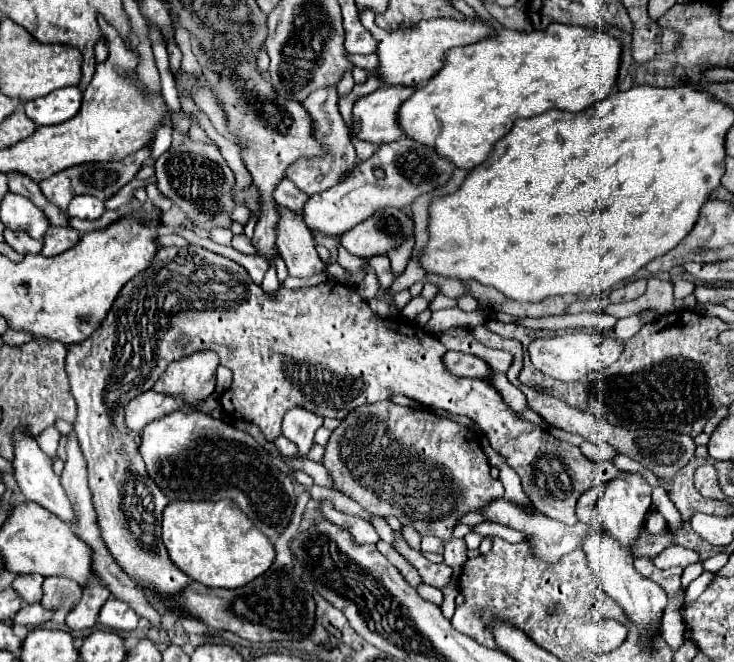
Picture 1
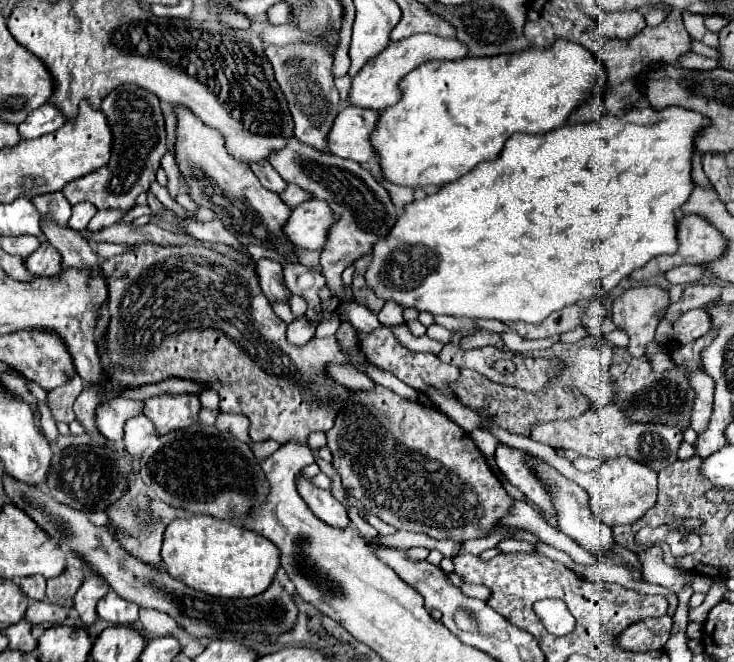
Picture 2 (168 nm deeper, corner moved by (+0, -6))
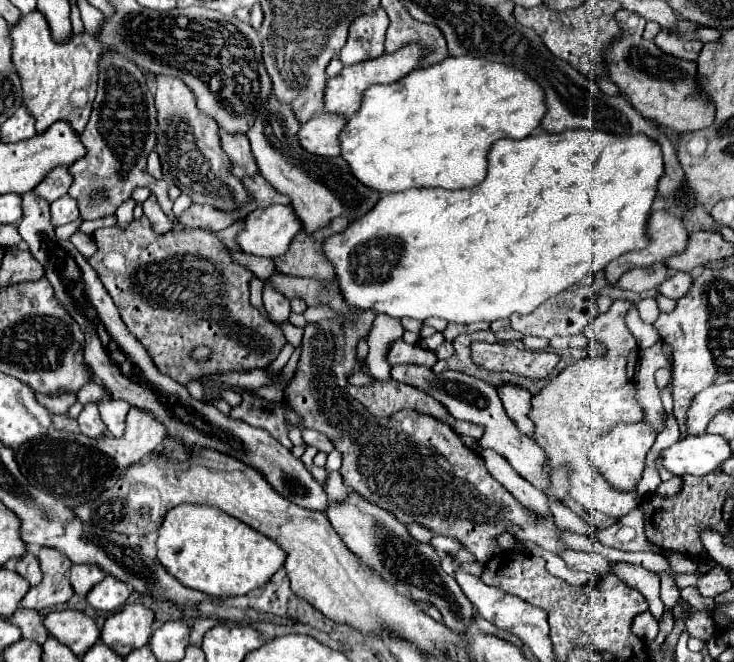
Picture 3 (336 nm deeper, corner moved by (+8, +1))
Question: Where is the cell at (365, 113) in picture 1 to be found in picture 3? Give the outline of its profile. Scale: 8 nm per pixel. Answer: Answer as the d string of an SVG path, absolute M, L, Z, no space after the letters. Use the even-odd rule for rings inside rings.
M319 113L301 125L297 137L309 153L323 155L323 157L337 157L341 155L339 147L339 133L345 129L345 117L337 113Z

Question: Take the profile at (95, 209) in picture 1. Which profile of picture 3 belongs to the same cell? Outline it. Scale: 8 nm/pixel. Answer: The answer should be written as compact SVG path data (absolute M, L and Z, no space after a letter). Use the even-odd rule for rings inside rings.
M65 195L65 197L51 203L51 223L55 227L65 225L69 221L75 221L77 217L79 217L79 205L73 197Z

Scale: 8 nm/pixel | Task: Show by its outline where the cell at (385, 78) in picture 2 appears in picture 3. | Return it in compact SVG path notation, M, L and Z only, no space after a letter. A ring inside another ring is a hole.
M407 43L401 49L397 49L395 53L385 53L377 59L369 59L369 61L361 61L357 65L349 65L343 67L343 71L337 77L331 77L327 81L327 89L325 89L325 111L329 113L341 113L345 117L351 117L353 113L357 113L357 109L361 109L361 97L365 93L365 89L369 89L369 85L375 83L393 83L401 77L405 77L409 71L419 67L419 61L429 55L431 49L421 45L421 43Z

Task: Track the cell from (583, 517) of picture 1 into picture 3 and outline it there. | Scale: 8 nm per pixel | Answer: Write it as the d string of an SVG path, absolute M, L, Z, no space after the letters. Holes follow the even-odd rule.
M395 365L391 375L393 375L395 381L407 383L407 385L415 385L415 387L425 389L427 393L431 393L437 401L441 401L453 413L453 417L467 419L467 421L473 421L477 425L483 425L485 427L485 435L479 439L479 445L489 447L489 449L497 451L499 455L503 455L523 479L527 479L533 487L543 491L551 501L555 501L559 505L565 505L561 499L549 495L551 471L549 471L547 453L539 445L535 445L529 437L525 437L525 435L521 435L517 431L515 423L507 417L505 407L501 405L499 393L497 393L497 389L493 385L489 385L489 383L485 383L481 379L475 379L471 375L465 375L461 371L445 371L445 373L435 375L431 369L421 367L421 365Z

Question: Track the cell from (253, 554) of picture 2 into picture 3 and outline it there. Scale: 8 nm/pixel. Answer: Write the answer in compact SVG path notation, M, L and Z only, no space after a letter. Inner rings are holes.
M179 505L171 509L157 537L159 563L185 587L203 591L211 597L245 595L253 587L263 585L285 563L285 551L265 537L249 529L243 521L205 505Z

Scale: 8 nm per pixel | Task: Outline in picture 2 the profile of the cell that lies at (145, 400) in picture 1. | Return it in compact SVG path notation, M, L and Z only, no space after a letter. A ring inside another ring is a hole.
M107 400L97 408L97 430L113 444L123 442L123 426L131 416L143 414L143 402L137 400Z

